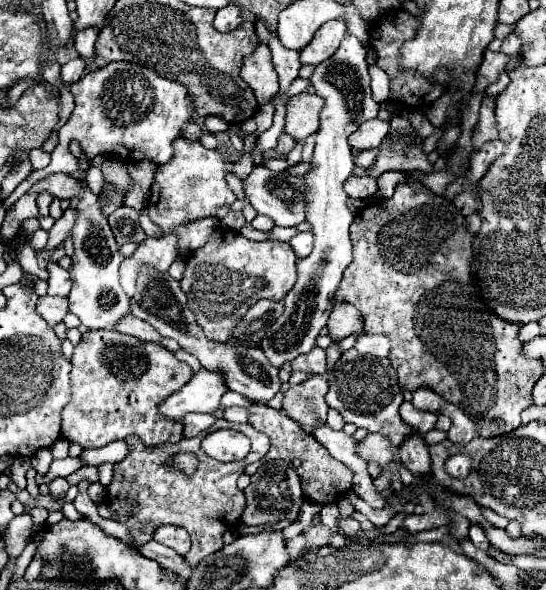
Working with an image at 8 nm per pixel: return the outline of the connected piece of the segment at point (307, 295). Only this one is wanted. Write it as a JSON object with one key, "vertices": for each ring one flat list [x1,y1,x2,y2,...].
{"vertices":[[345,36,335,56,315,66,313,76,309,78,315,92,325,100,321,110,321,124,317,130,315,152,309,162,309,172,305,178,305,220,311,224,315,236,313,252,297,262,297,282,285,296,283,314,271,324,261,340,265,356,277,368,283,362,291,362,299,354,309,352,315,346,319,330,327,324,327,318,335,306,335,288,341,282,343,268,353,260,349,226,355,220,355,214,347,208,347,194,343,190,345,180,353,172,353,154,347,144,347,138,363,122,371,120,379,112,379,104,371,98,369,72,365,62,365,48,355,36]]}

